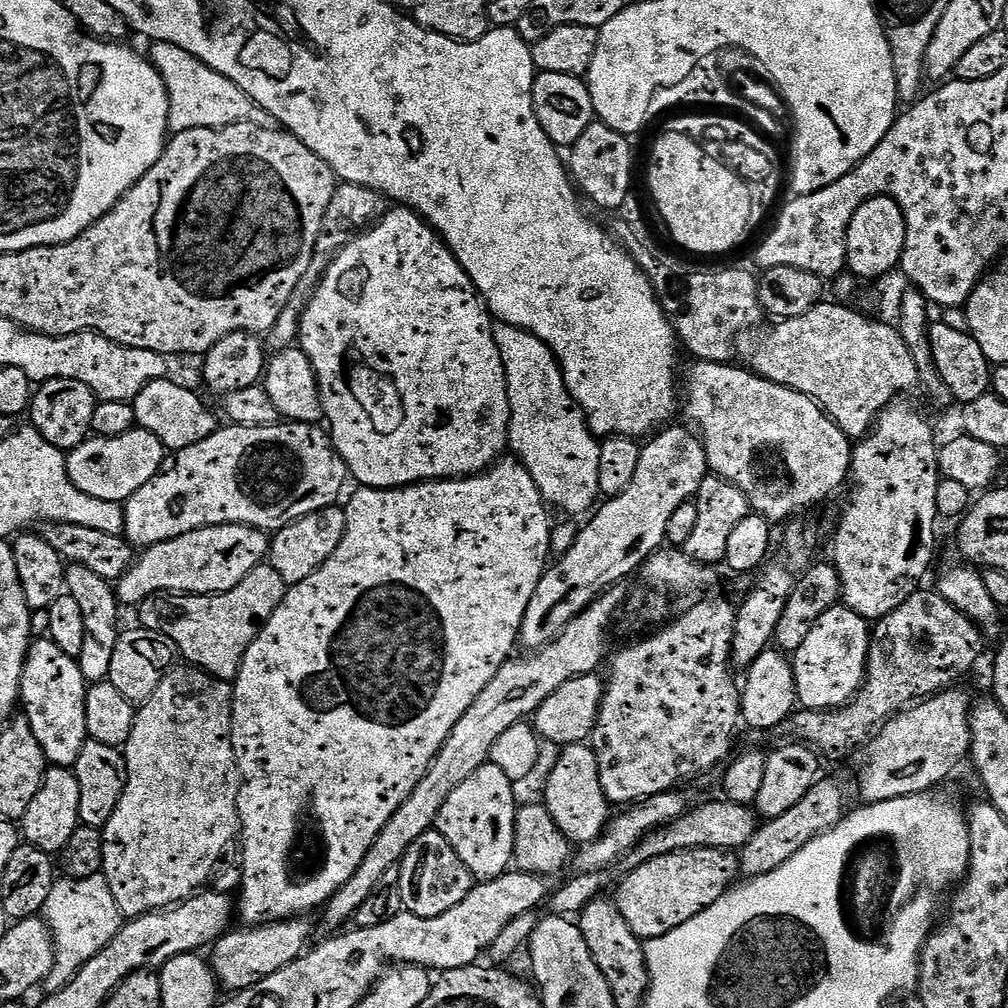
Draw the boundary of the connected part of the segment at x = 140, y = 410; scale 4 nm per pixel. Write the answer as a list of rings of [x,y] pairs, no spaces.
[[[172,378],[150,382],[131,401],[136,415],[137,425],[143,431],[154,434],[158,442],[164,444],[169,453],[181,452],[186,446],[194,446],[194,442],[202,442],[202,438],[210,438],[218,427],[216,416],[204,405],[204,400],[196,392],[175,384]]]

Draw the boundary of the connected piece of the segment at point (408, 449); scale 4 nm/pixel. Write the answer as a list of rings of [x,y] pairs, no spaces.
[[[393,207],[384,213],[368,231],[354,238],[334,258],[330,270],[322,278],[312,301],[300,316],[298,346],[310,358],[320,387],[324,420],[332,444],[346,462],[351,479],[366,488],[402,488],[422,484],[426,480],[459,480],[477,476],[497,463],[508,442],[508,383],[498,346],[494,342],[494,317],[466,270],[457,262],[447,244],[436,235],[435,228],[411,208]]]

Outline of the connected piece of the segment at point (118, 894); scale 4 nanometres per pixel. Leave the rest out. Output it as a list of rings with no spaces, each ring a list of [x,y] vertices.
[[[195,666],[173,667],[166,678],[150,694],[150,698],[139,705],[134,722],[134,730],[130,732],[130,738],[122,749],[124,761],[128,767],[126,786],[122,790],[122,798],[118,798],[118,810],[110,814],[110,822],[102,829],[104,837],[104,865],[102,874],[107,878],[110,890],[114,894],[114,902],[118,902],[120,915],[124,918],[145,916],[147,912],[158,912],[165,908],[171,908],[181,904],[183,900],[189,900],[205,887],[204,884],[212,876],[220,855],[232,844],[232,839],[237,839],[241,831],[240,811],[238,810],[238,794],[240,793],[241,775],[236,763],[236,741],[232,739],[232,690],[233,685],[227,680],[219,680],[208,672],[204,672]]]

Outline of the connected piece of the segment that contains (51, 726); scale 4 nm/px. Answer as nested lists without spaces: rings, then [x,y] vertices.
[[[36,638],[28,645],[28,657],[22,670],[20,704],[49,765],[72,768],[78,762],[78,754],[82,754],[82,746],[89,740],[86,730],[86,694],[89,687],[79,659],[58,650],[51,638]]]

